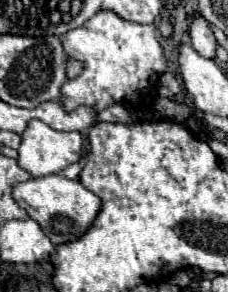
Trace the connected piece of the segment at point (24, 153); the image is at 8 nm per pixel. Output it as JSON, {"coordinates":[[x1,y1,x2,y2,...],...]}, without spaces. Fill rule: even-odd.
{"coordinates":[[34,119,34,121,28,123,26,131,22,133,22,145,18,149,18,163,32,177,44,177,44,175,60,173,70,163,76,163,76,161,82,159,82,155,84,155,84,141,86,139,84,139,84,135,80,131,70,131,70,133,54,131,46,123]]}

